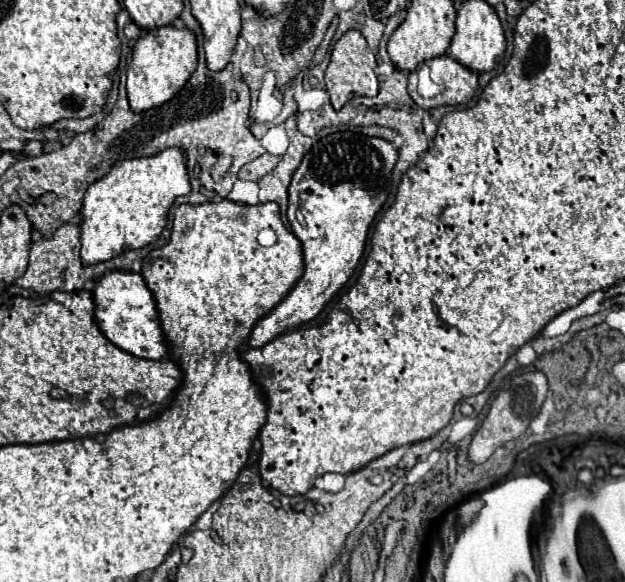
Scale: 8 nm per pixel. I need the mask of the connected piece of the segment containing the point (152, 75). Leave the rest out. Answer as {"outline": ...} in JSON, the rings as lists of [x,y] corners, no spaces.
{"outline":[[[171,25],[147,31],[133,47],[133,57],[127,67],[127,97],[133,113],[143,113],[173,99],[183,89],[189,75],[197,67],[197,43],[189,29],[175,29]]]}

